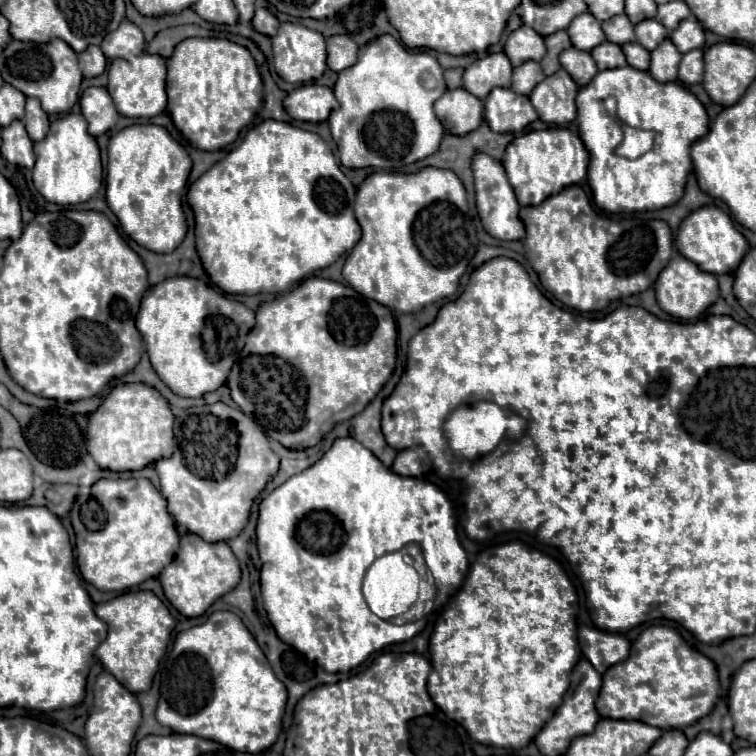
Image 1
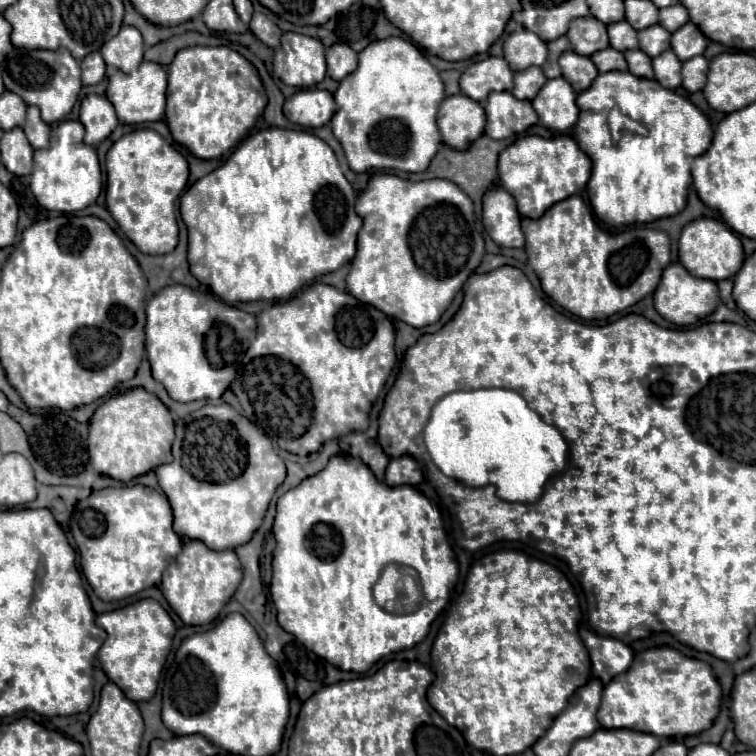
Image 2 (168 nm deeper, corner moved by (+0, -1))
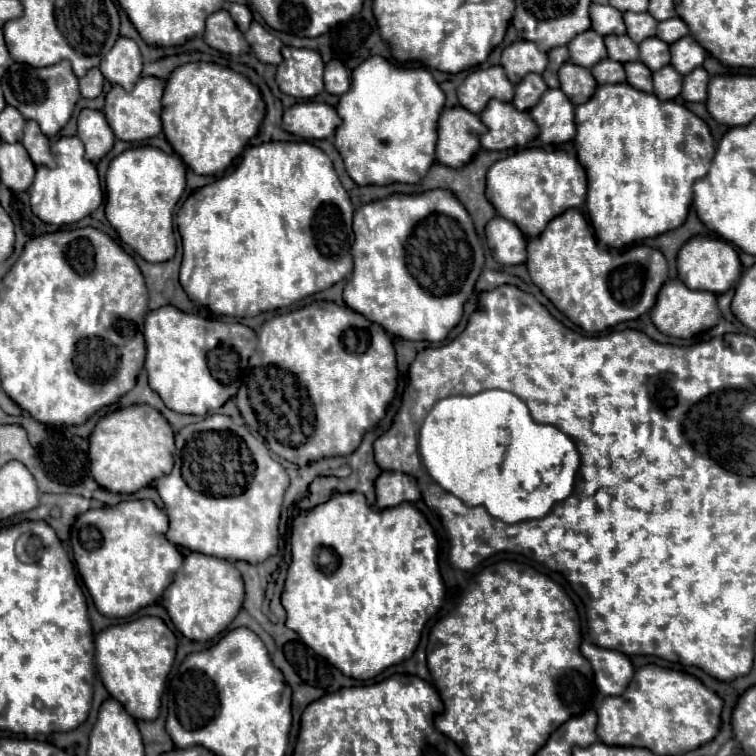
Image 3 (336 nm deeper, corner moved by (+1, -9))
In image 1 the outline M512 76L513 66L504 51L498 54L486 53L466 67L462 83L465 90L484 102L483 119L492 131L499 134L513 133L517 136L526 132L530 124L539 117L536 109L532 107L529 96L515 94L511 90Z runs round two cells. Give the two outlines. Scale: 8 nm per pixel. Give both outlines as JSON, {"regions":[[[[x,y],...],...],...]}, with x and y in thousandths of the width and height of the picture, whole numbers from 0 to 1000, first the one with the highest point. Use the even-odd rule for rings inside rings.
{"regions":[[[[667,67],[643,70],[616,89],[611,110],[615,119],[640,135],[653,116],[676,116],[677,101],[679,87]]],[[[656,115],[642,130],[639,157],[655,176],[689,179],[710,156],[712,151],[705,144],[700,127],[681,124],[676,116]]]]}

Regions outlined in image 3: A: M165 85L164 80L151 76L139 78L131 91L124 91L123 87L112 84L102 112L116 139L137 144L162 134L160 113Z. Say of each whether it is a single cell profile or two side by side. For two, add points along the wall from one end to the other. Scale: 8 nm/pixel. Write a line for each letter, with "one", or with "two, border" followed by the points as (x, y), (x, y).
A: one

